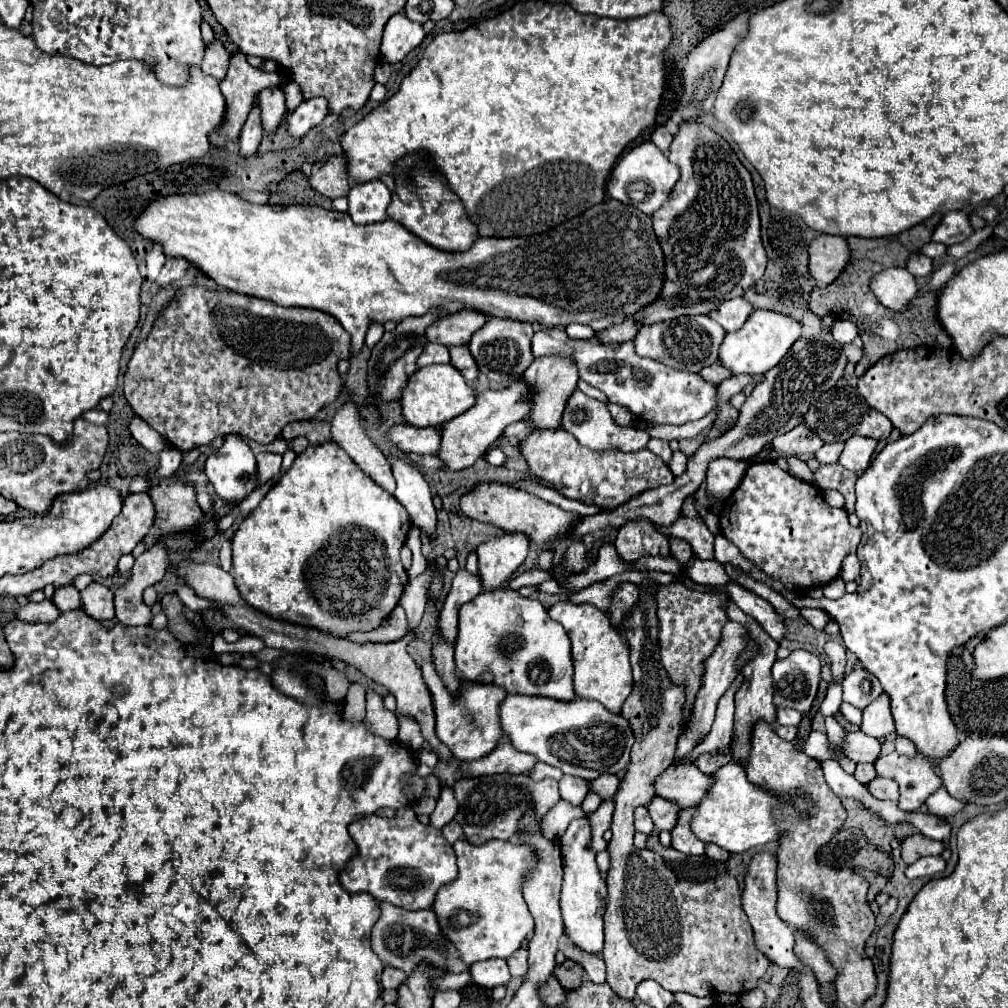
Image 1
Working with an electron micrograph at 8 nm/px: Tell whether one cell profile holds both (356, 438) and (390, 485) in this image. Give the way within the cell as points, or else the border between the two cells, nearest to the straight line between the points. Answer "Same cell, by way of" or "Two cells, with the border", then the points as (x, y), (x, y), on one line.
Same cell, by way of (386, 481)

